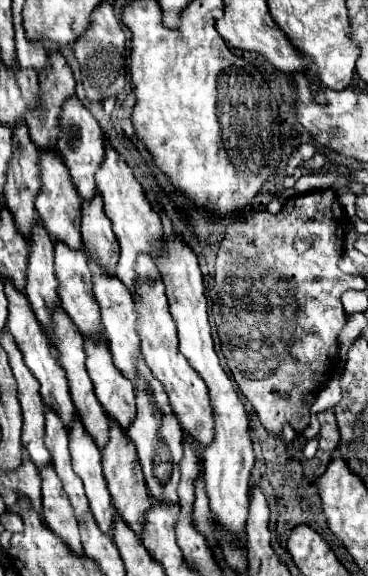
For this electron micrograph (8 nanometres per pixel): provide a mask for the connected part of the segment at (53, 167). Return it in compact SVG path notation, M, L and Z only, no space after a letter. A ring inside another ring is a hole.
M52 149L50 151L40 151L38 159L40 167L40 179L42 179L42 191L36 197L36 211L42 221L42 225L48 229L48 233L60 241L64 241L72 249L82 249L82 235L80 235L80 219L82 219L82 209L80 209L80 195L76 187L72 185L68 167L64 165L62 157L56 155Z

